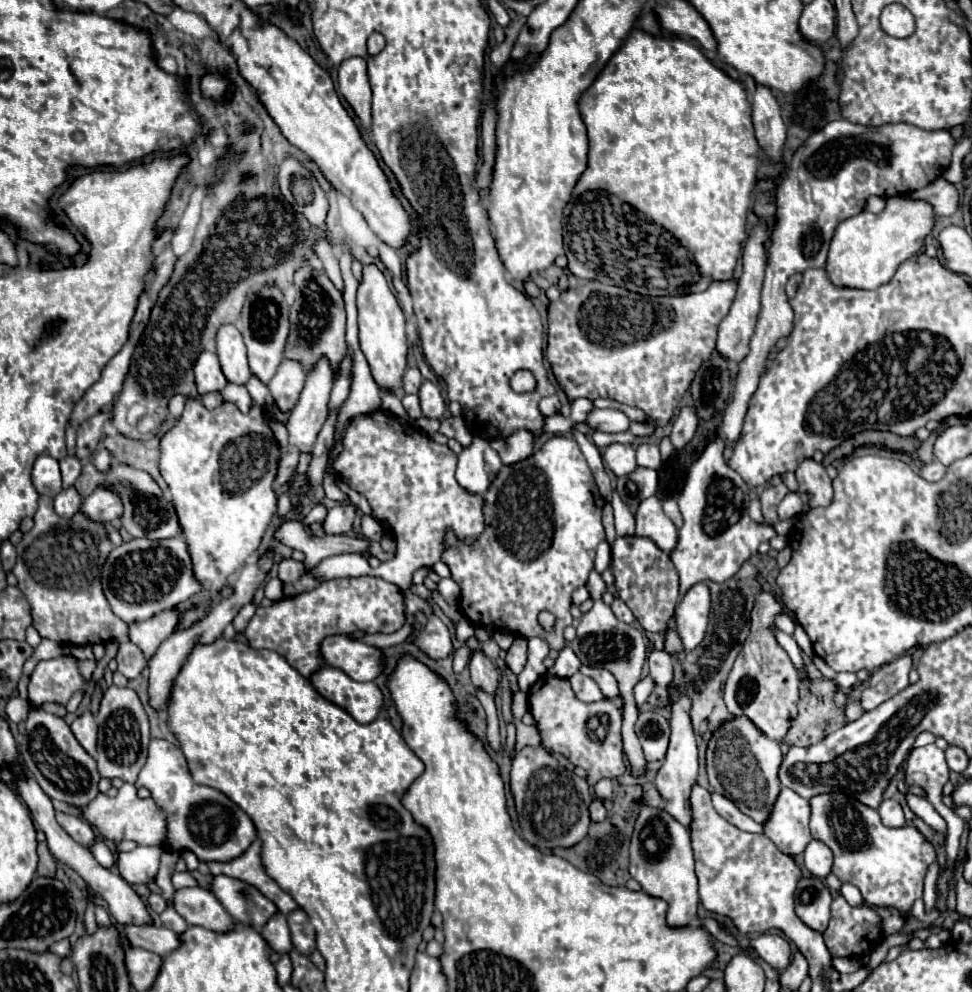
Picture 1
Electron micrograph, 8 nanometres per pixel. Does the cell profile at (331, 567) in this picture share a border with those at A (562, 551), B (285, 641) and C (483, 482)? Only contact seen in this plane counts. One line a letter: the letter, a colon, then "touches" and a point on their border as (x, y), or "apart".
A: touches (459, 537)
B: touches (348, 577)
C: touches (459, 483)

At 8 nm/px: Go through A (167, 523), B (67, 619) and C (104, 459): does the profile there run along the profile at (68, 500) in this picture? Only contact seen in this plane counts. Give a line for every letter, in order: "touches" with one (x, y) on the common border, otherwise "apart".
A: touches (77, 492)
B: touches (60, 515)
C: apart

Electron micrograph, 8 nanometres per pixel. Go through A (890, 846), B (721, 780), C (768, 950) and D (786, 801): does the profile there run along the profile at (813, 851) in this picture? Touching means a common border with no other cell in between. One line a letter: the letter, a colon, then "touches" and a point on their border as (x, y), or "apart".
A: touches (829, 849)
B: apart
C: apart
D: touches (805, 847)

